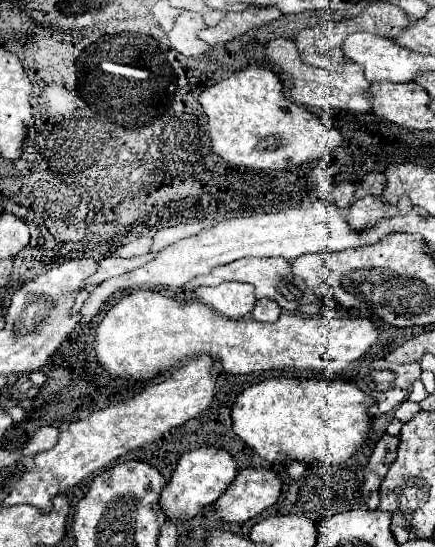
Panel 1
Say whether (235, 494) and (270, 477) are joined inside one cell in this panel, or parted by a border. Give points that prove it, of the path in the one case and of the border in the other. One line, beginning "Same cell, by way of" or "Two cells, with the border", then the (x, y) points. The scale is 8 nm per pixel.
Same cell, by way of (246, 476)

